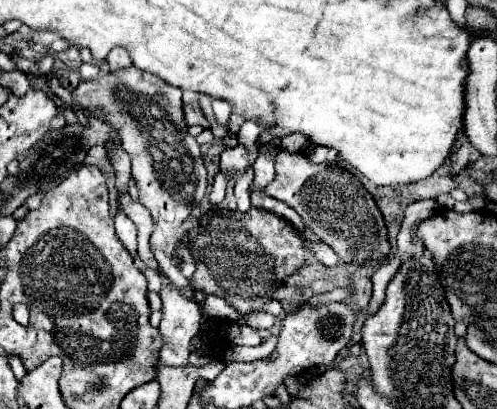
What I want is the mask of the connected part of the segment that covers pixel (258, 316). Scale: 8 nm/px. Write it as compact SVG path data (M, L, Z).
M264 311L252 313L252 315L246 319L246 323L252 325L254 329L270 329L270 327L274 325L274 321L276 321L276 317L270 315L270 313L264 313Z

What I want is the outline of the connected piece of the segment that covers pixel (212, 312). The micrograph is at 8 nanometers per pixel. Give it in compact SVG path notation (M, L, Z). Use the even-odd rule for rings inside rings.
M206 295L204 301L200 303L200 309L204 315L212 317L212 319L226 319L226 321L238 321L240 315L220 297L214 295Z

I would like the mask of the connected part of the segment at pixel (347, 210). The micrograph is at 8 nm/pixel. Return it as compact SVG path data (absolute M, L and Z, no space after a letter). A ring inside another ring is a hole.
M280 149L276 155L276 179L264 187L264 193L292 207L320 241L330 245L344 263L364 259L382 259L388 255L388 235L382 213L360 179L338 163L310 163L306 153Z

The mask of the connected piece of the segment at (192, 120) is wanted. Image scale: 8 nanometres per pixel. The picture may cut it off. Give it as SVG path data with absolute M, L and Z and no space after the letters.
M192 103L192 105L184 105L184 119L186 119L188 125L202 125L204 129L210 127L210 123L206 121L204 113L200 111L200 107L198 107L196 103Z

